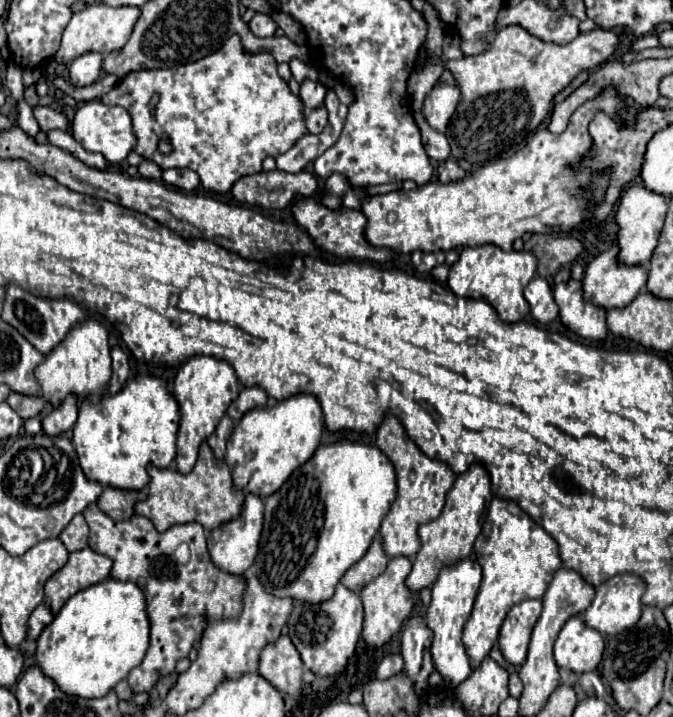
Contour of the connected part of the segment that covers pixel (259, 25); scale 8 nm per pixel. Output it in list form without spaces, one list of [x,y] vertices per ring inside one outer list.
[[[254,14],[254,18],[248,22],[248,26],[250,26],[250,32],[260,38],[274,36],[274,32],[276,32],[276,22],[268,14]]]

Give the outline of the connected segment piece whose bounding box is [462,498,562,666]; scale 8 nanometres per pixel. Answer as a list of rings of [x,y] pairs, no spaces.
[[[494,498],[488,508],[488,518],[476,538],[474,552],[482,566],[482,584],[474,600],[472,614],[464,626],[464,644],[472,666],[478,666],[496,644],[500,624],[508,610],[528,598],[542,598],[554,572],[562,568],[556,540],[536,524],[516,502]]]

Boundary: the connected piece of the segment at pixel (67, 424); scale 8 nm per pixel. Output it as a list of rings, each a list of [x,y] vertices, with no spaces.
[[[68,394],[64,402],[42,420],[42,432],[48,436],[66,434],[68,430],[72,430],[76,422],[76,412],[78,412],[78,396]]]

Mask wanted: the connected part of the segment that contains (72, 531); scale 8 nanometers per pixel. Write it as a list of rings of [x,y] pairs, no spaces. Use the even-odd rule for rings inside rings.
[[[76,514],[70,520],[70,524],[62,530],[60,540],[64,542],[68,552],[76,552],[76,550],[82,550],[88,546],[88,524],[82,514]]]

